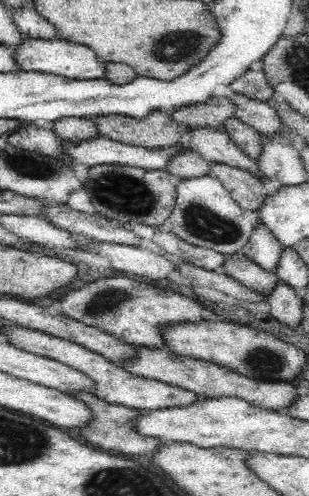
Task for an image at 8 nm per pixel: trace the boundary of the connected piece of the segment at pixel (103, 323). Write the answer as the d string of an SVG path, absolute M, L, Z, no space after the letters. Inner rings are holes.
M128 274L122 276L100 278L63 294L59 297L63 314L112 334L126 344L155 349L166 347L166 351L170 352L171 350L166 346L166 340L162 337L161 328L166 328L166 325L198 323L214 318L212 313L202 306L200 299L192 299L170 290L160 290L160 287L130 279Z

